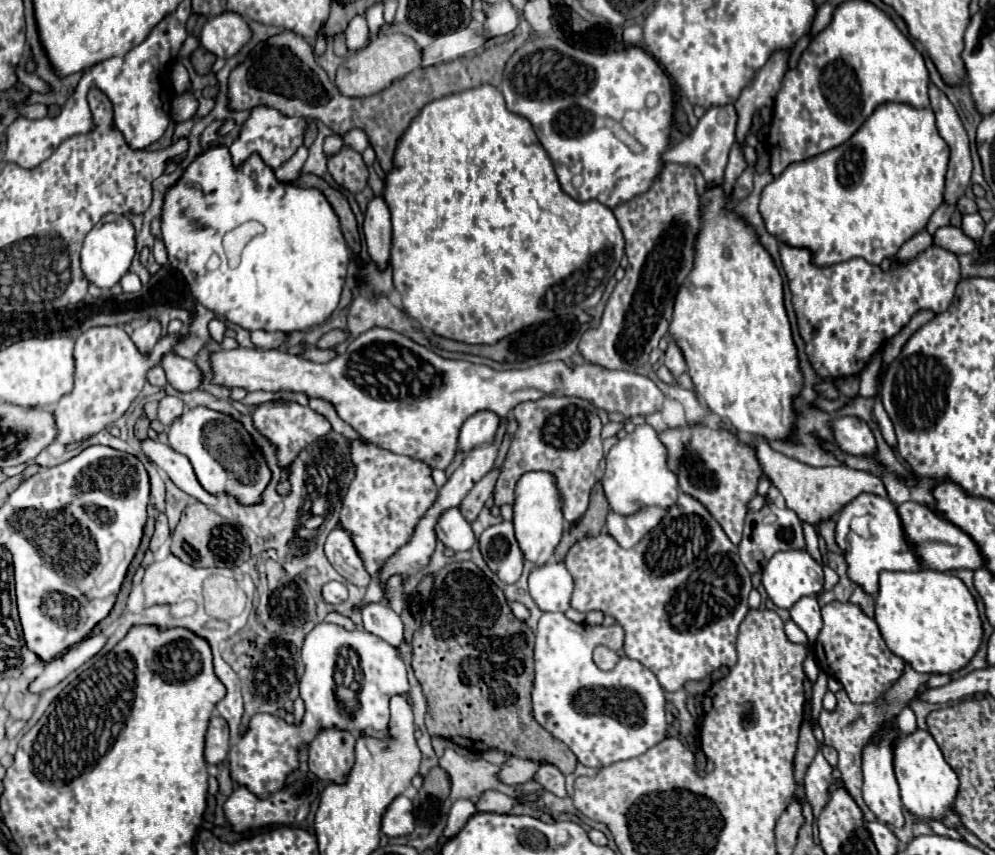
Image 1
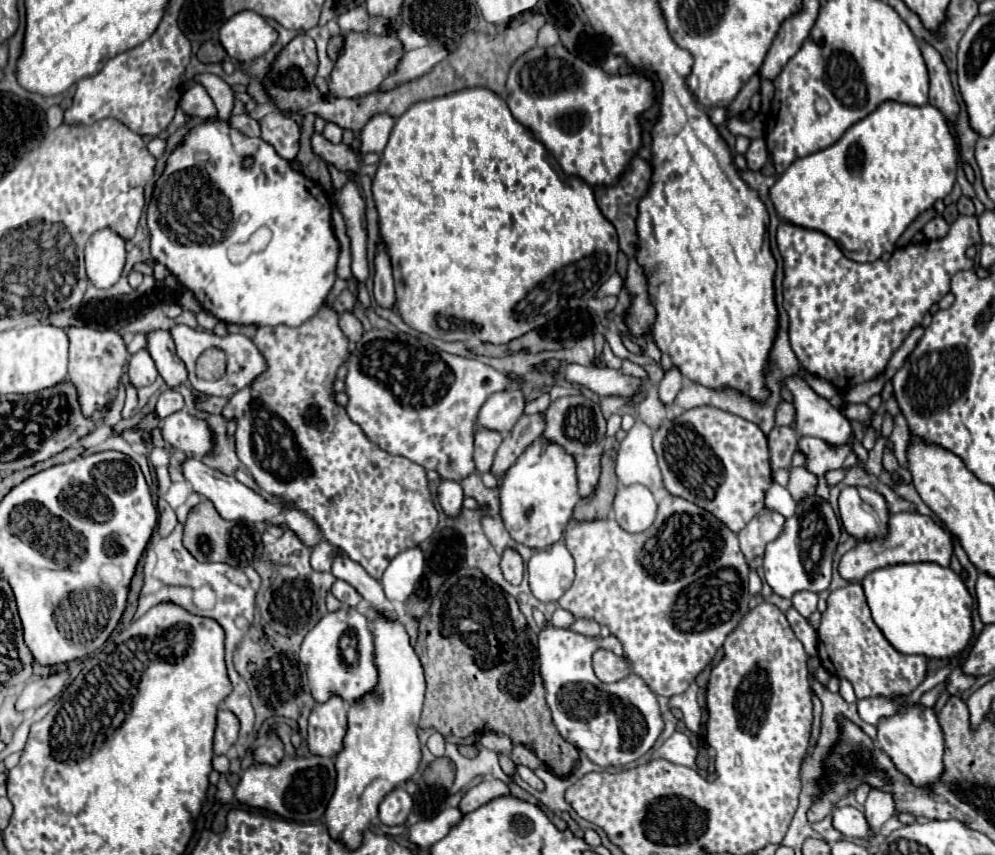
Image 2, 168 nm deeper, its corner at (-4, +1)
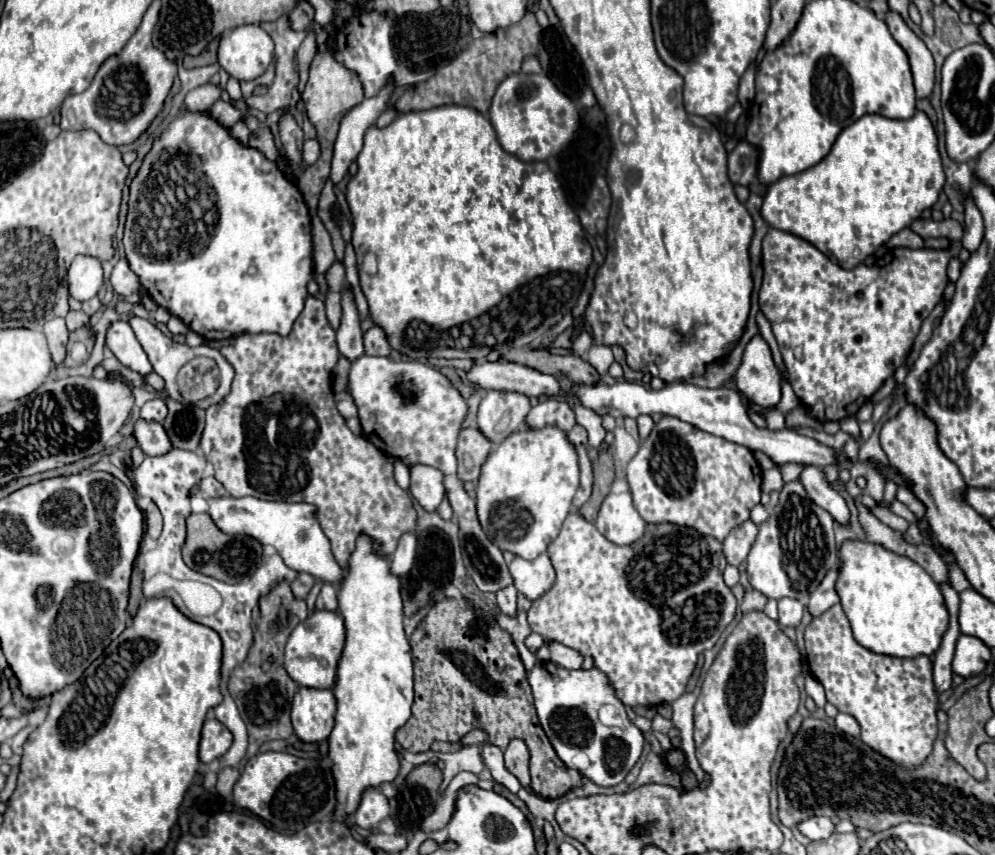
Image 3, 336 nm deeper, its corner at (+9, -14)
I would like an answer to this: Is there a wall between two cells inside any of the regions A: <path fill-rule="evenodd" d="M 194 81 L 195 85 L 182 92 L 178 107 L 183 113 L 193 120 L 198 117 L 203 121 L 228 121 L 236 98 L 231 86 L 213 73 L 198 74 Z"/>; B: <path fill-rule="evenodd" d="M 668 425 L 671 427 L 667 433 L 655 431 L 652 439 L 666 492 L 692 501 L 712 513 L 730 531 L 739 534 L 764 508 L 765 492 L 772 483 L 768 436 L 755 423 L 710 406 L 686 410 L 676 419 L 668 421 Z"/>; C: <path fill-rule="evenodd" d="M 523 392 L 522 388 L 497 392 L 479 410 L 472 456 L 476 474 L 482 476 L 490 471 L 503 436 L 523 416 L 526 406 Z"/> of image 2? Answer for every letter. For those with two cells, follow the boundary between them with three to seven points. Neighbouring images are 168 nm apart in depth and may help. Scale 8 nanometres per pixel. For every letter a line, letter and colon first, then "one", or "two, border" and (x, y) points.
A: two, border (196, 84), (199, 84), (204, 89), (213, 102), (218, 118)
B: one
C: two, border (477, 427), (496, 430), (502, 436)

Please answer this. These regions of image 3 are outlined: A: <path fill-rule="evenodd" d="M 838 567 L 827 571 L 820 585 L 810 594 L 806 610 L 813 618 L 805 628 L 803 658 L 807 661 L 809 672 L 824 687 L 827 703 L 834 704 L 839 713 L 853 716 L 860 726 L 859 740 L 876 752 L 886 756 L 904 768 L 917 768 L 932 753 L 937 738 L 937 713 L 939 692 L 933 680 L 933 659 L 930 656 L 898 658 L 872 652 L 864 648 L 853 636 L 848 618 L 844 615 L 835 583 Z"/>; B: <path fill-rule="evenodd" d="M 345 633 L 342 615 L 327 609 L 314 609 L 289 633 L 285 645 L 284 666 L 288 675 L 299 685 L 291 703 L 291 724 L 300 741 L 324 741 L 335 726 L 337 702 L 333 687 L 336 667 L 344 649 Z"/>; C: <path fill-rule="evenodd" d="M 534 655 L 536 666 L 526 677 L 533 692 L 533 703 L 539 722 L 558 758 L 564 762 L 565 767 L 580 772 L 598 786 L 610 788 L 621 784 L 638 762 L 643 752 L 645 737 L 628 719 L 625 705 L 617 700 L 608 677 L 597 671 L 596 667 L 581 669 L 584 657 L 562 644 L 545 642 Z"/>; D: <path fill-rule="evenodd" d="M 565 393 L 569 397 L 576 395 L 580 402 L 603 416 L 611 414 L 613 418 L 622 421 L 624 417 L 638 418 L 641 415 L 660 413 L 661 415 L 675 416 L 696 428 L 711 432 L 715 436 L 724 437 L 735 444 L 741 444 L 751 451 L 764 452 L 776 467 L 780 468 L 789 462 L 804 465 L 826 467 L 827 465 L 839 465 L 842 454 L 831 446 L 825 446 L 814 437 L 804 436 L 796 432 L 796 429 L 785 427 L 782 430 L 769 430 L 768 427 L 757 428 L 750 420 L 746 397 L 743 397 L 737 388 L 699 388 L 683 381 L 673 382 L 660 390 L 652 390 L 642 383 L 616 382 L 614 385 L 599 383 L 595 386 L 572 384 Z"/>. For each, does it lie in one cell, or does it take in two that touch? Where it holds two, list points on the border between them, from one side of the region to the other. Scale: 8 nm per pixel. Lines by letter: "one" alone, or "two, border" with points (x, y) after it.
A: two, border (839, 603), (835, 603), (813, 619)
B: two, border (299, 685), (330, 687), (332, 689)
C: two, border (537, 662), (551, 662), (568, 669), (580, 669)
D: one

